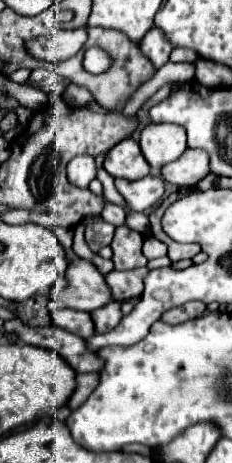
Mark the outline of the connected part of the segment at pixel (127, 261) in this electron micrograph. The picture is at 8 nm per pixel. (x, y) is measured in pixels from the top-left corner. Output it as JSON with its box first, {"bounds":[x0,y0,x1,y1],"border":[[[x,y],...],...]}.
{"bounds":[111,225,147,271],"border":[[[125,225],[123,227],[117,227],[115,239],[111,243],[115,269],[127,271],[127,269],[135,269],[135,267],[147,265],[147,259],[141,253],[143,239],[145,239],[143,235],[139,235],[137,231],[133,231],[133,229],[125,227]]]}

